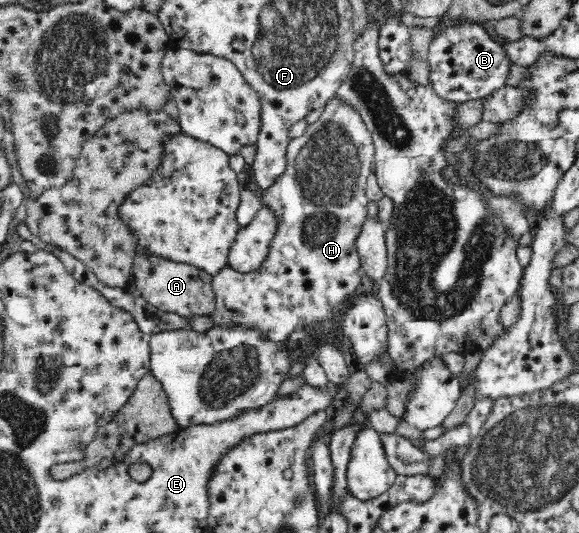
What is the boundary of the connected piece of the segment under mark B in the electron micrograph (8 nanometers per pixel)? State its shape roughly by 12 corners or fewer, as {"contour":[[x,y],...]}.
{"contour":[[448,20],[429,47],[430,85],[486,99],[515,64],[485,22]]}

